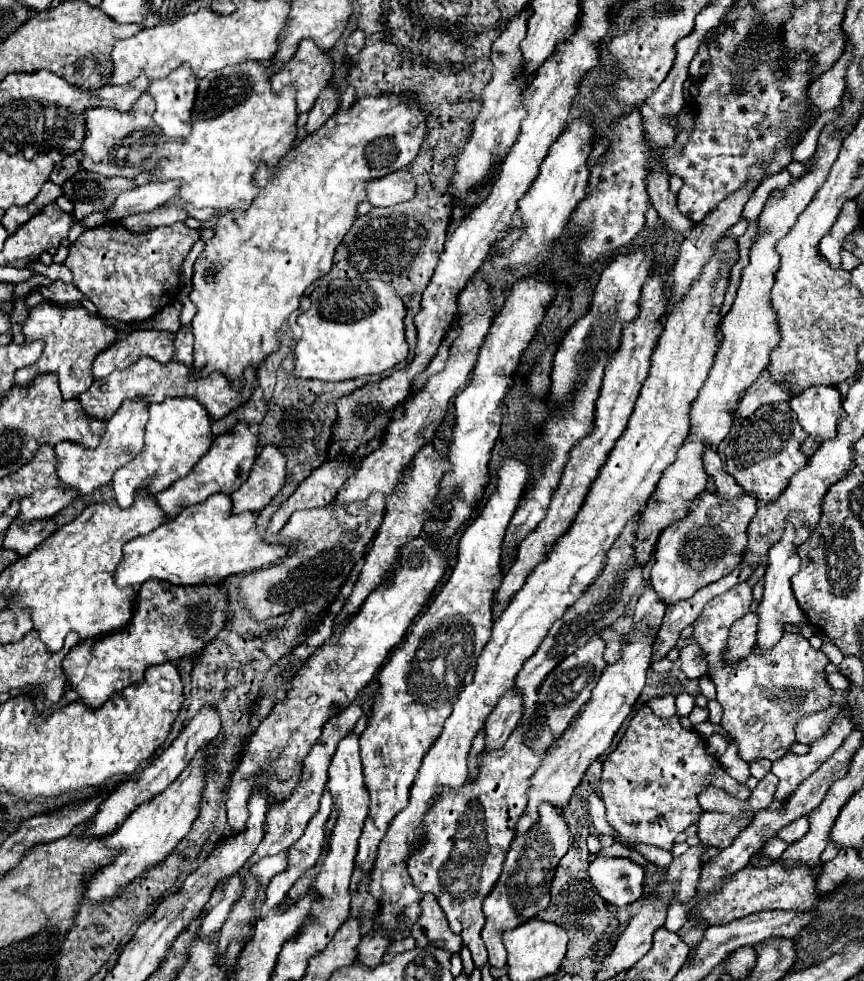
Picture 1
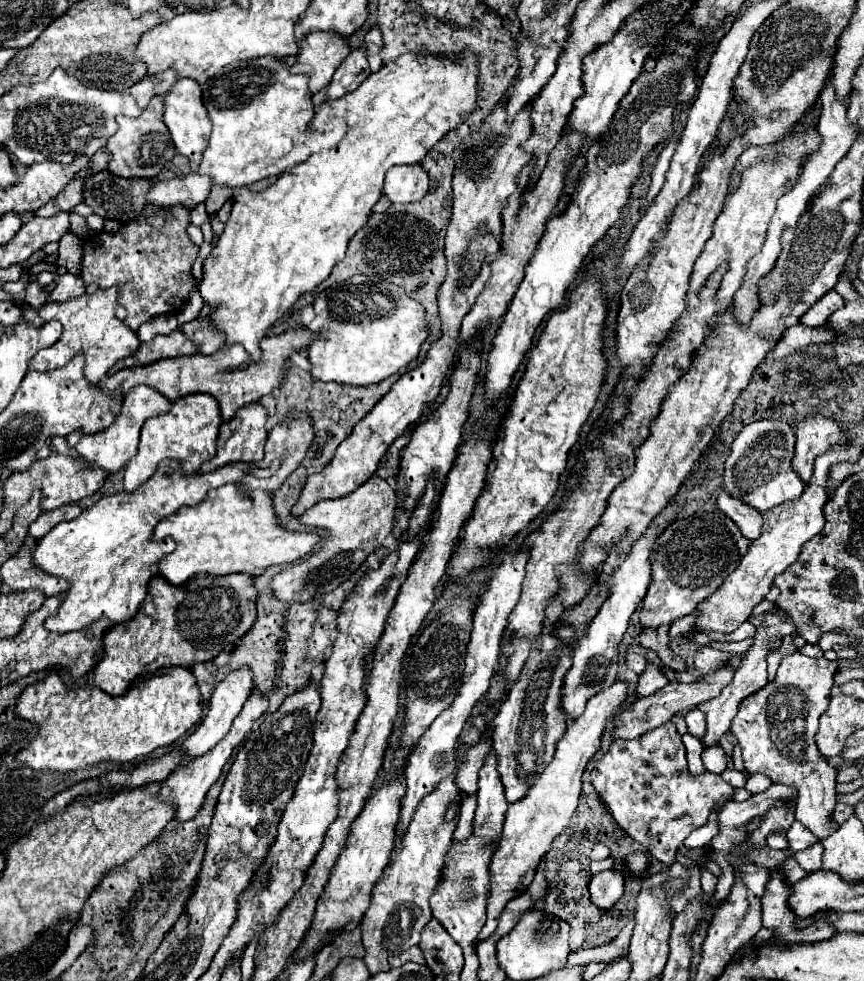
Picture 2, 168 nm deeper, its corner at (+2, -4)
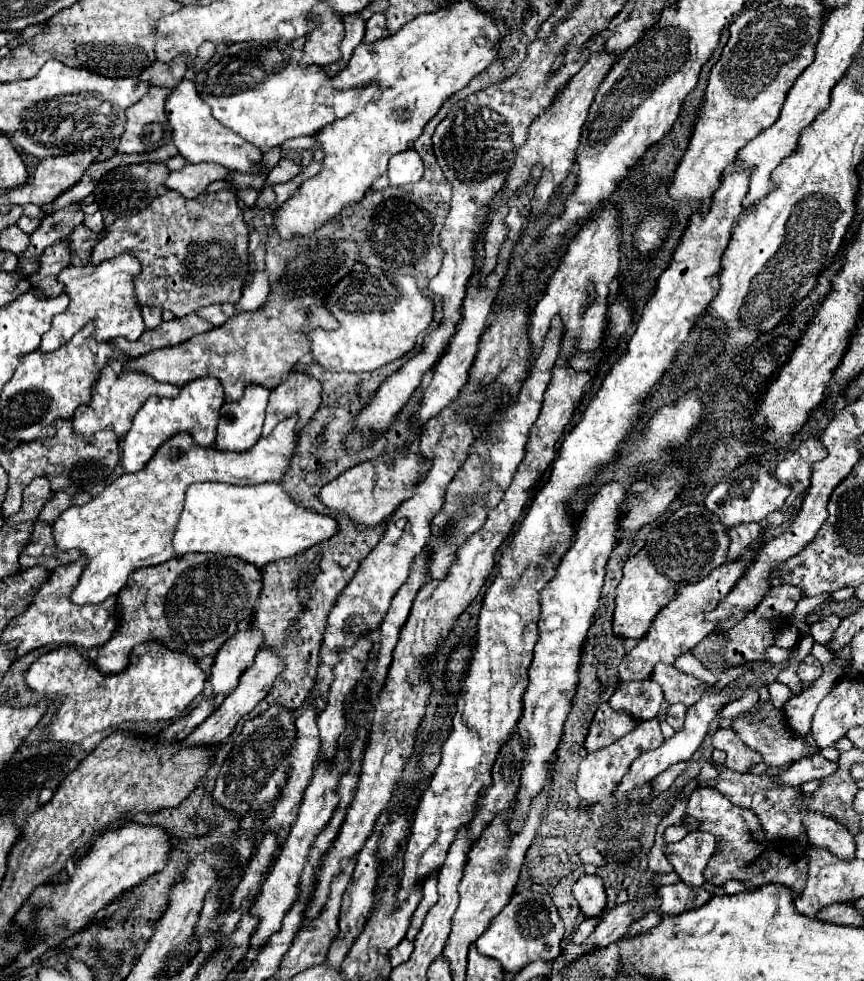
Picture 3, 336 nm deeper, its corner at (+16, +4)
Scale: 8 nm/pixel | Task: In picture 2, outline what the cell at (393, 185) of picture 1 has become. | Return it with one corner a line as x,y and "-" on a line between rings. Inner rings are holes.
394,166
390,168
384,184
384,196
392,204
418,202
428,192
428,176
422,166

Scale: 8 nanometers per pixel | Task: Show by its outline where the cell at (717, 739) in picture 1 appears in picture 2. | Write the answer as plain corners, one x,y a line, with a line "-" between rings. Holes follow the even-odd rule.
710,746
710,748
706,748
702,752
702,762
704,762
704,768
708,772
722,774
726,770
726,758
724,758
722,746

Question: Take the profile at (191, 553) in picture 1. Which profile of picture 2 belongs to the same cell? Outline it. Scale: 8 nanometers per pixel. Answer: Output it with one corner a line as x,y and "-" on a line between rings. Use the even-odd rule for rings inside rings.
224,484
210,490
206,500
196,508
180,508
154,528
154,540
172,536
176,550
160,560
160,576
174,586
182,586
198,574
226,576
246,572
262,574
274,564
292,564
308,554
318,542
316,534
286,532
276,524
272,496
268,492
254,492
250,498
238,492
238,484

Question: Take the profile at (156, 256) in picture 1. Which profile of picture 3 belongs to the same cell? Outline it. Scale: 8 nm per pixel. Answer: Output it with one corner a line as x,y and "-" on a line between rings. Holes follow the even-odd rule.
166,190
140,214
136,214
132,218
116,220
112,224
110,232
106,234
106,238
94,246
92,262
98,264
98,262
114,258
116,254
122,254
126,250
132,250
142,264
142,276
136,278
138,304
156,306
160,310
170,310
172,314
176,314
176,318
192,314
198,308
204,308
210,304
222,304
222,302
236,304
242,296
242,288
250,274
248,226
244,222
242,210
236,204
236,194
226,192
226,190
210,192
210,194
206,192
206,194
198,196
196,200
188,200
174,190

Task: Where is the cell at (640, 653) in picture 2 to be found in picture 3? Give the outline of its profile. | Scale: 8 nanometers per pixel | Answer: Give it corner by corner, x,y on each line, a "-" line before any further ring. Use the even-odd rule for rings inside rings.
666,664
656,666
652,680
662,686
664,700
668,704
684,702
684,706
688,706
688,708
692,704
696,704
696,700
700,700
704,692
714,692
714,686
710,686
694,676
688,676
674,666
666,666

